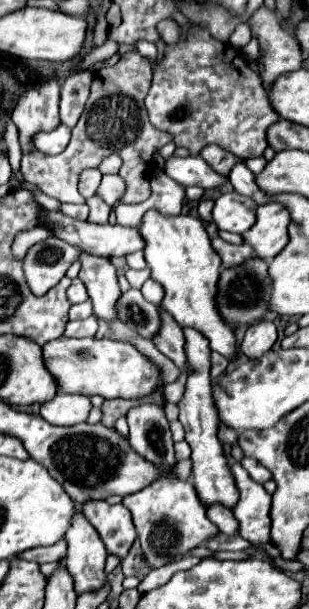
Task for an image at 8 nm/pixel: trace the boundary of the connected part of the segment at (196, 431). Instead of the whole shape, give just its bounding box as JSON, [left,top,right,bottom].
[179,328,239,508]

